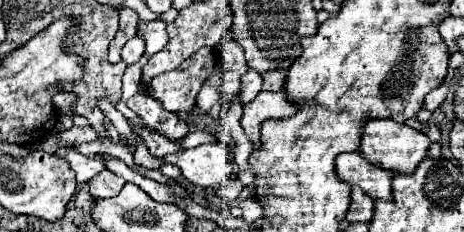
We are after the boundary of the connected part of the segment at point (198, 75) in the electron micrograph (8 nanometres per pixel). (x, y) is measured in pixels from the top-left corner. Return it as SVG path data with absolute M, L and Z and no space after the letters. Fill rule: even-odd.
M202 47L178 69L154 77L148 93L154 95L166 111L190 113L194 109L200 83L206 83L214 72L224 72L219 56L214 54L217 53L210 47Z

